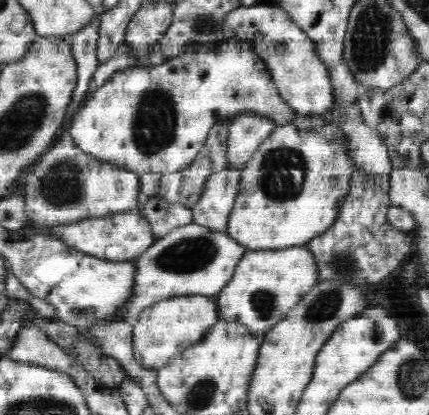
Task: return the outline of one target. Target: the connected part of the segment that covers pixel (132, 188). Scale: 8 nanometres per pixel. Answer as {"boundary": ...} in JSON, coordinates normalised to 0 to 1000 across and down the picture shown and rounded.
{"boundary":[[[147,311],[126,349],[82,390],[77,414],[58,424],[58,518],[70,549],[77,542],[131,547],[212,523],[247,523],[263,513],[322,506],[326,496],[326,419],[245,393],[217,373],[189,364],[166,333],[163,316]]]}

